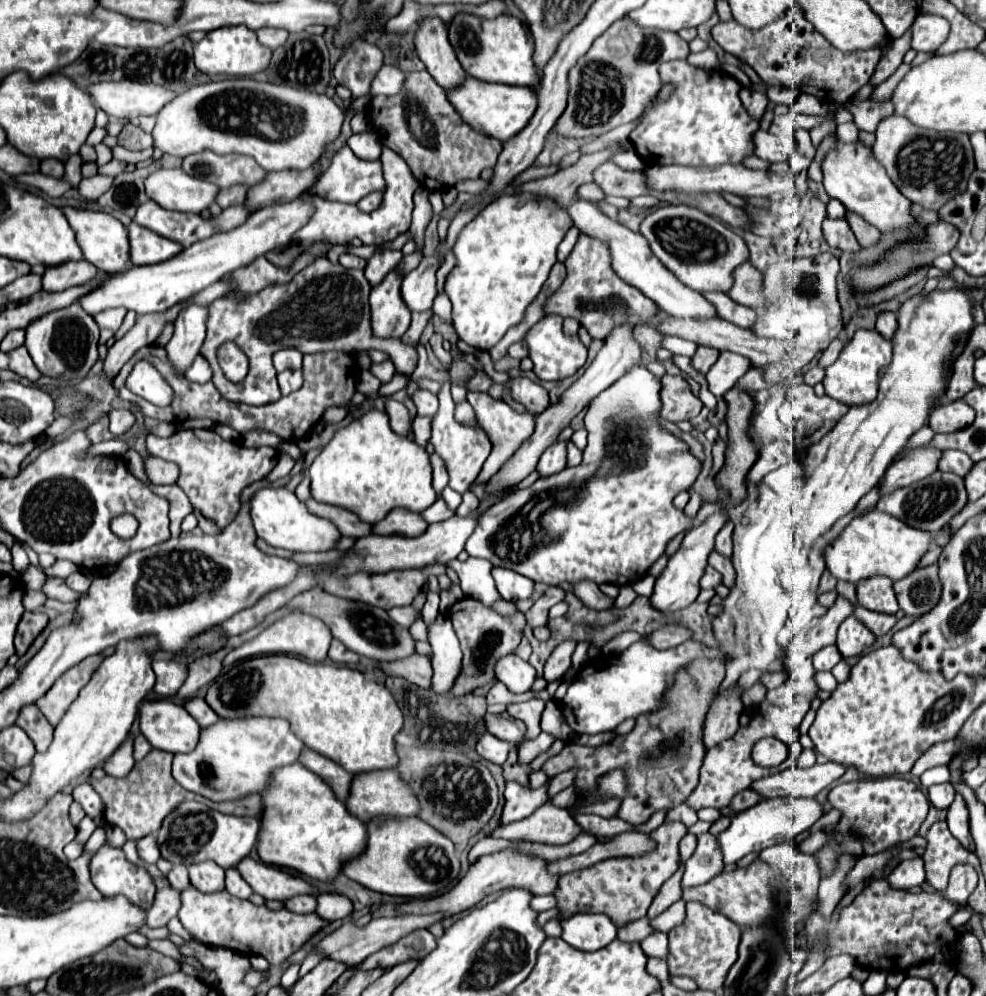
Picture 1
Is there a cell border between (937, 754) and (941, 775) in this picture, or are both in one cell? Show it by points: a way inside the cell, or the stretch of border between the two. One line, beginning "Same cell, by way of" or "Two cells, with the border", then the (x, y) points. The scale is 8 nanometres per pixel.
Two cells, with the border (920, 778), (922, 776), (922, 773), (925, 773), (928, 769), (931, 769), (932, 767), (937, 767), (940, 765), (947, 766)

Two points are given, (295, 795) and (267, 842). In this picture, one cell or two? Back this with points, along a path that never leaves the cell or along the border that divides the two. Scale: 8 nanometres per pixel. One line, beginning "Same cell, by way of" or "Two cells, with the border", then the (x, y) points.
Same cell, by way of (289, 827)

